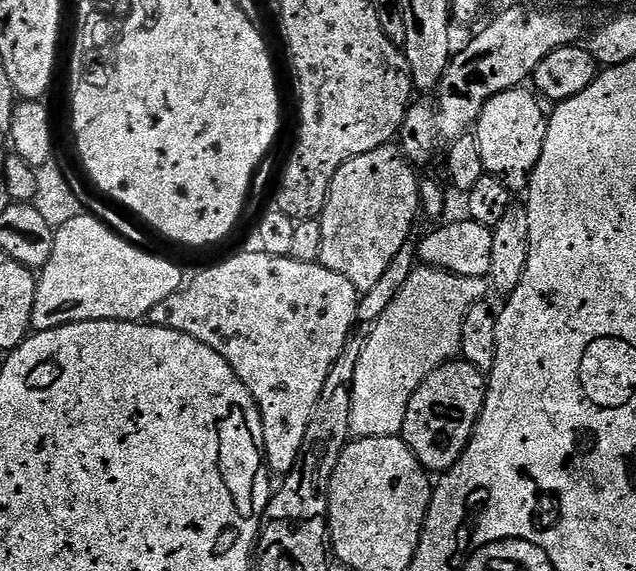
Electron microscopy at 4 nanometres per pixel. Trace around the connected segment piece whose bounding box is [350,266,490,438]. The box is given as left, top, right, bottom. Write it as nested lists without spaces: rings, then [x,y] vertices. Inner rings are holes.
[[[427,266],[412,271],[410,278],[406,278],[406,286],[386,306],[386,314],[373,324],[362,358],[358,358],[350,402],[353,437],[386,438],[403,433],[406,406],[410,406],[414,390],[438,366],[460,356],[464,316],[470,306],[487,297],[484,296],[487,292],[490,284],[483,276],[470,278]]]

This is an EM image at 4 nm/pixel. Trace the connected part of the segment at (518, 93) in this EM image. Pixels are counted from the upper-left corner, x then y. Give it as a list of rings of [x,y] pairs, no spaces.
[[[521,86],[511,88],[502,94],[494,94],[482,106],[480,116],[474,125],[474,135],[478,150],[482,150],[482,166],[485,173],[498,178],[506,187],[513,190],[524,190],[532,176],[534,166],[542,154],[542,142],[546,142],[548,116],[545,105],[538,99],[535,91]]]

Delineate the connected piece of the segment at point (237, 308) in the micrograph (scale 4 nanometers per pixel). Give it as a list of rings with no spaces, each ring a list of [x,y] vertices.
[[[263,250],[256,252],[240,252],[237,256],[232,256],[229,260],[224,260],[221,264],[216,264],[213,268],[208,268],[205,272],[200,272],[192,281],[185,283],[170,298],[162,298],[154,310],[147,314],[147,323],[157,324],[170,330],[178,330],[182,334],[190,334],[190,338],[198,338],[210,350],[222,354],[222,358],[234,370],[234,374],[241,382],[248,387],[254,402],[260,411],[262,418],[262,434],[264,435],[264,459],[269,473],[287,474],[298,462],[298,454],[302,450],[302,438],[306,438],[306,426],[310,426],[310,414],[314,414],[314,402],[318,402],[318,394],[322,394],[322,386],[326,386],[326,378],[330,375],[330,366],[334,366],[334,361],[338,354],[342,354],[342,346],[346,346],[346,338],[350,334],[353,324],[356,323],[356,302],[358,293],[355,286],[342,274],[334,274],[325,264],[319,262],[298,262],[291,256],[271,256]]]

